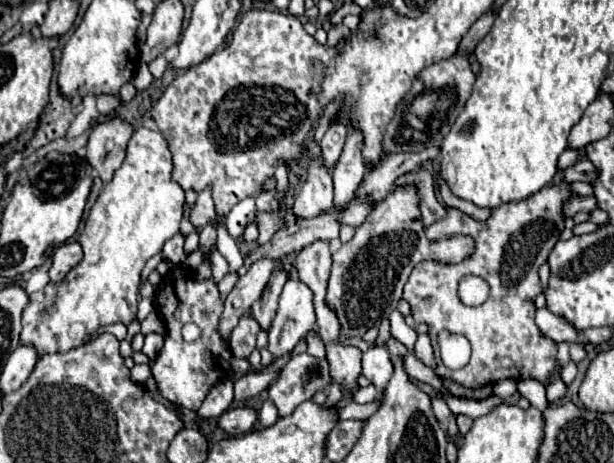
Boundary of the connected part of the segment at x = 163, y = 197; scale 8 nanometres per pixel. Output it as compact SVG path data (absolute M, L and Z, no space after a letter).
M139 127L127 145L127 157L123 165L115 171L113 179L103 185L103 191L95 201L95 205L91 207L91 213L85 221L85 229L79 237L79 243L85 253L81 263L73 267L61 283L57 285L49 283L43 289L43 303L39 303L37 307L27 305L27 309L23 311L21 343L33 345L39 351L39 355L55 351L63 353L83 345L99 325L111 325L111 323L129 325L135 319L141 271L147 259L159 253L163 249L163 243L179 231L179 223L183 219L185 191L179 183L171 181L171 171L173 171L173 155L169 151L169 145L165 143L165 137L161 137L157 129Z

